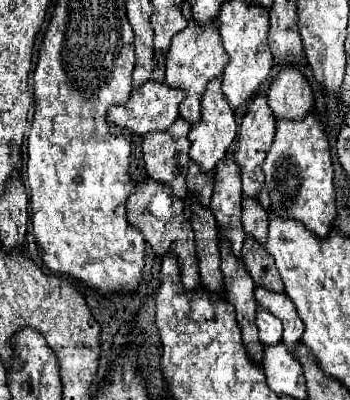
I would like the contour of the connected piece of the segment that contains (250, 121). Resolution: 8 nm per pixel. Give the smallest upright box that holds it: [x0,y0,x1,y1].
[235,92,275,198]

